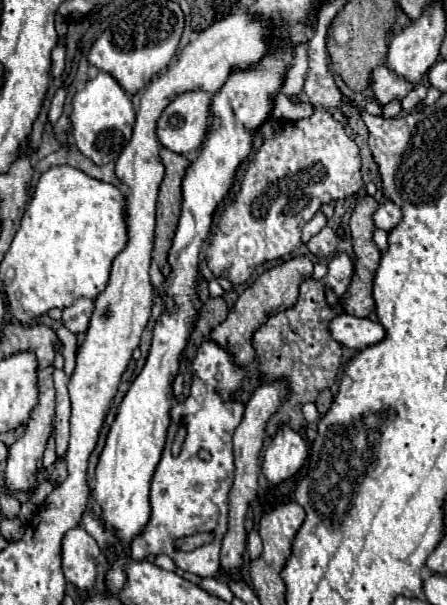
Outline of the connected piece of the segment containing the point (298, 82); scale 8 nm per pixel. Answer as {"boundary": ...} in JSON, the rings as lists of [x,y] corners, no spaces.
{"boundary":[[[306,45],[296,47],[296,55],[292,65],[286,71],[286,83],[282,85],[282,93],[296,99],[304,91],[304,79],[308,73],[308,59],[306,59]]]}

